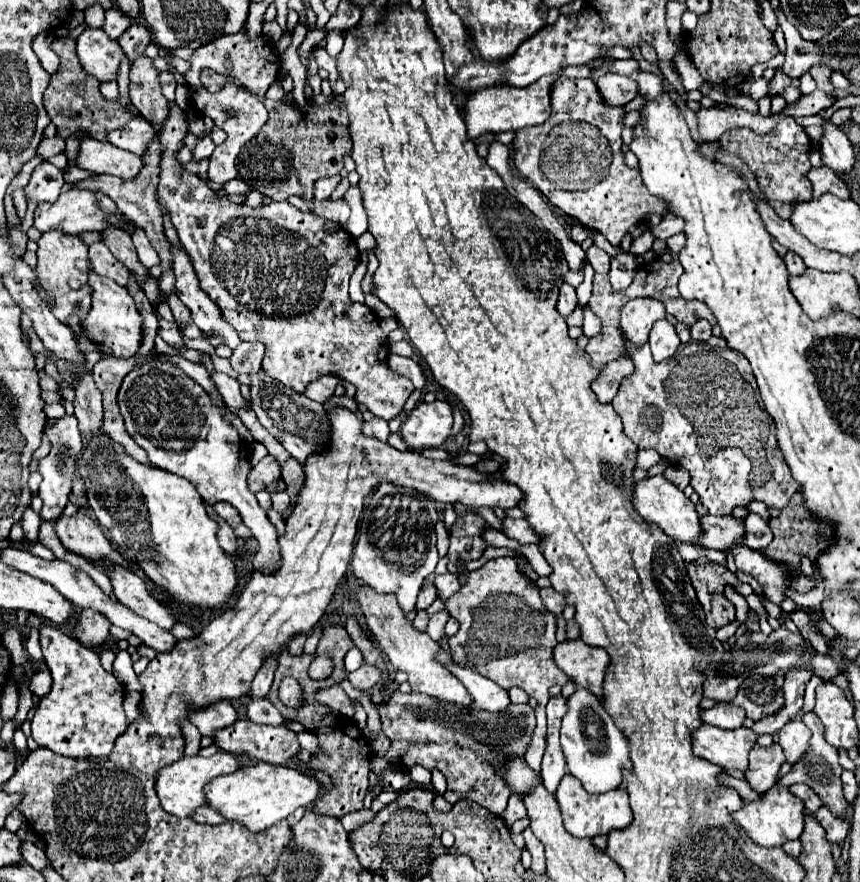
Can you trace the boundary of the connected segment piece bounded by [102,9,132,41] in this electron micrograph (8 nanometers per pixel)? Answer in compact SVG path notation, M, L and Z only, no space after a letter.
M110 9L110 11L106 11L106 23L104 23L104 31L106 31L106 35L110 37L110 39L118 39L120 35L122 35L122 31L126 31L126 27L130 27L130 19L124 15L124 13L120 13L118 9Z

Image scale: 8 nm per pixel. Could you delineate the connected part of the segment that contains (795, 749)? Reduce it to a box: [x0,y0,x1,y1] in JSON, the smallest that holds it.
[778,721,812,763]

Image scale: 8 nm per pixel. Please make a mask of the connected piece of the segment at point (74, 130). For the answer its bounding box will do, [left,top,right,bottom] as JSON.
[44,37,138,141]

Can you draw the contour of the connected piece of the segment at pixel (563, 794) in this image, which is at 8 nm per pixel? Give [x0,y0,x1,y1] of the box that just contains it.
[556,773,632,837]

